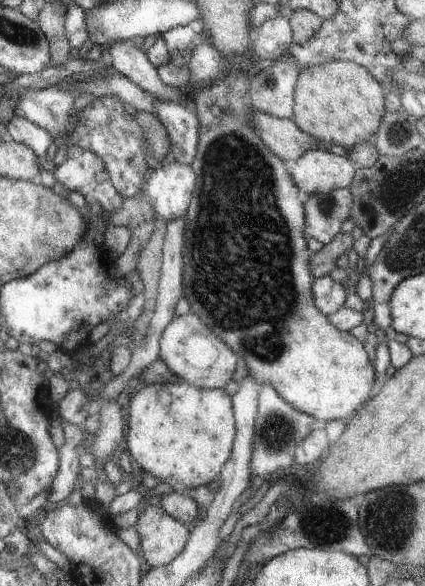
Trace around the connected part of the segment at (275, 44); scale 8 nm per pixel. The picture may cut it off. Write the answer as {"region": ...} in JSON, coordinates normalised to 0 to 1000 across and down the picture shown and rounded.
{"region":[[[654,27],[642,34],[624,36],[616,43],[595,46],[588,61],[593,84],[605,99],[635,106],[659,97],[671,97],[675,84],[692,73],[689,53],[678,32],[671,27]]]}

